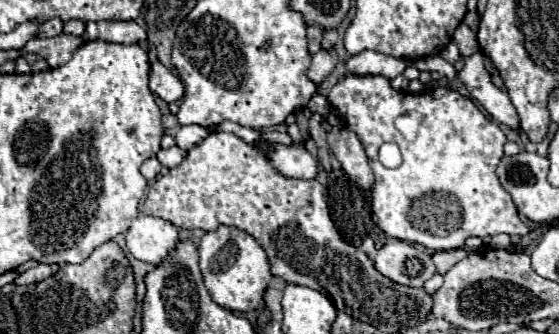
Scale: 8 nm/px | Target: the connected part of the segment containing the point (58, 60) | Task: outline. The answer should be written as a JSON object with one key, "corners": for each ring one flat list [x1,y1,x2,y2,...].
{"corners":[[66,33,48,37,48,39,34,37,22,47,22,53,38,53,48,61,50,67,60,67,72,59,72,53,82,43,84,43,82,37,74,37,74,35,66,35]]}

